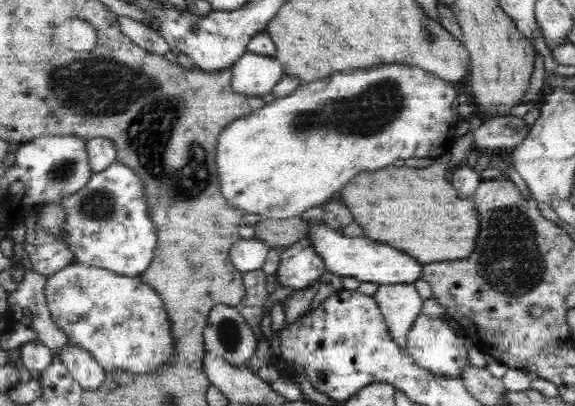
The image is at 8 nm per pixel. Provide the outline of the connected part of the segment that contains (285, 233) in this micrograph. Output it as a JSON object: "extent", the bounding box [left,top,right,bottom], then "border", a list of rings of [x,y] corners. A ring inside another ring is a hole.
{"extent":[254,217,307,248],"border":[[[301,217],[287,219],[261,218],[254,227],[254,239],[258,239],[269,248],[292,246],[303,239],[307,232],[306,220]]]}

